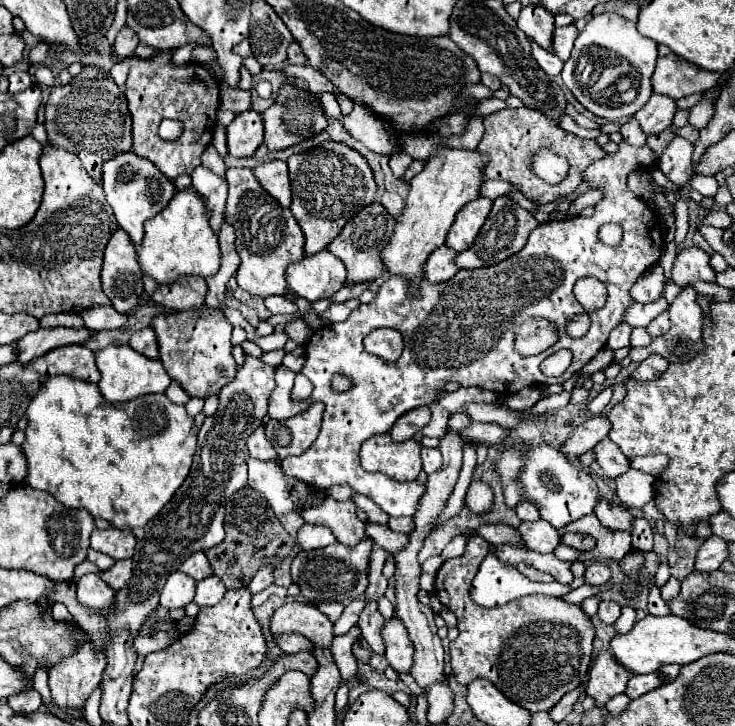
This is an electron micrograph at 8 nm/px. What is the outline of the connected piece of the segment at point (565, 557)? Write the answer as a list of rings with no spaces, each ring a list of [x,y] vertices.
[[[559,545],[557,547],[557,553],[555,553],[555,557],[559,557],[561,561],[575,561],[581,555],[583,555],[583,551],[573,549],[573,547],[567,547],[567,545]]]

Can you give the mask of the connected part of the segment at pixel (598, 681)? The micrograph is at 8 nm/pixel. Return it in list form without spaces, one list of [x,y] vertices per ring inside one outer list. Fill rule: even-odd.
[[[601,651],[593,663],[593,669],[589,671],[585,693],[595,699],[597,707],[605,707],[615,695],[627,689],[627,681],[629,671],[621,669],[609,651]]]

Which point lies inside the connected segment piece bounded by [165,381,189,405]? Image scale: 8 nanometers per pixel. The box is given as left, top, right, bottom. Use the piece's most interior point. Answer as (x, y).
(175, 393)

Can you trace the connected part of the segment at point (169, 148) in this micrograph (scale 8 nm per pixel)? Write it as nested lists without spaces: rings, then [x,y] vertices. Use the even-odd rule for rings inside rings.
[[[159,51],[149,59],[131,57],[131,69],[125,83],[125,97],[133,117],[133,151],[141,157],[149,157],[161,173],[175,179],[179,175],[191,175],[201,165],[201,153],[213,139],[213,127],[217,123],[221,85],[217,75],[201,63],[189,61],[185,65],[171,63],[173,51]],[[163,119],[181,121],[183,133],[175,141],[159,137],[157,127]]]

